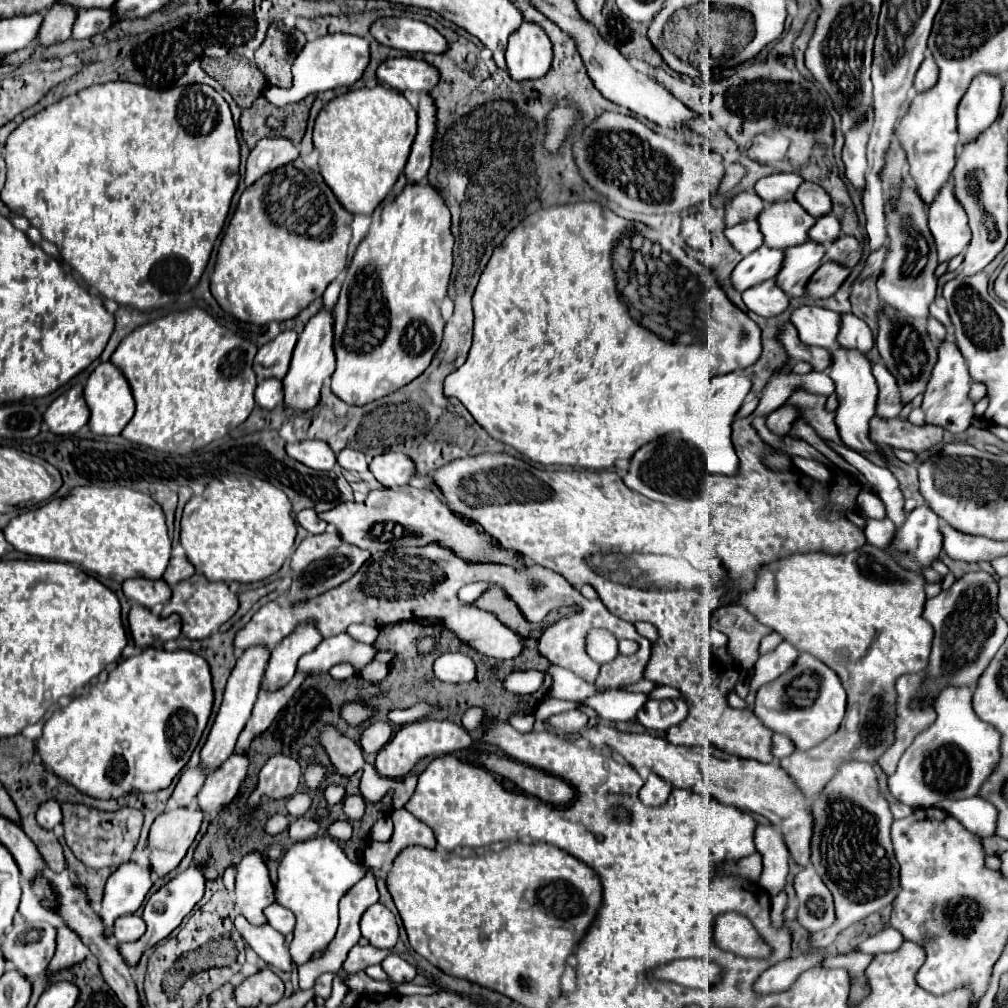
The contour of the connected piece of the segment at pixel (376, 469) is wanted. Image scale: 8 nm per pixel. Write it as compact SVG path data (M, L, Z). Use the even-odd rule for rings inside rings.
M384 452L376 456L370 462L370 470L380 484L390 488L410 484L412 476L416 474L416 466L412 464L412 458L404 456L402 452Z

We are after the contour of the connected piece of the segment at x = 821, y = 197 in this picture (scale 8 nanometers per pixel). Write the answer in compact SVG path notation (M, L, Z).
M804 182L800 186L800 190L796 190L796 202L810 214L810 216L824 216L830 212L832 208L832 202L830 202L830 196L824 192L822 186L814 184L814 182Z

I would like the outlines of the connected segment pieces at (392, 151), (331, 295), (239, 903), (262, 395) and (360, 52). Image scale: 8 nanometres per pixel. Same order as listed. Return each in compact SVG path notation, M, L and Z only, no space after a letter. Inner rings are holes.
M374 86L330 100L314 126L314 148L320 152L320 174L352 214L372 214L388 196L410 154L418 114L402 92Z
M334 280L324 292L324 308L332 308L336 304L338 292L340 292L340 280Z
M260 852L246 854L236 866L236 890L234 904L236 910L254 926L264 926L264 908L274 904L274 888L268 878L264 856Z
M262 380L254 394L258 406L266 410L274 410L284 402L284 386L280 380Z
M326 34L322 38L316 38L312 42L306 42L302 52L296 56L292 64L292 76L294 86L290 90L280 90L270 86L268 88L268 100L270 104L282 108L292 102L300 102L308 94L318 94L326 90L334 90L340 86L352 86L364 72L364 68L370 62L370 50L368 50L368 38L352 36L352 34Z

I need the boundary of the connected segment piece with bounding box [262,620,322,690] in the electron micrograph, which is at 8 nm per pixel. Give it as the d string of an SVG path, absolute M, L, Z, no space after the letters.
M314 620L300 622L296 626L296 630L292 634L288 634L272 650L262 686L266 686L268 690L276 690L276 688L284 686L286 682L290 682L296 672L298 660L304 654L312 652L320 642L322 642L322 636L320 636L320 632L316 632L316 622Z

